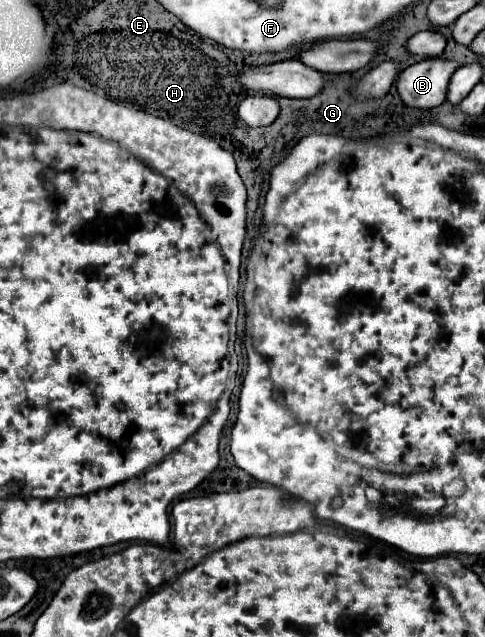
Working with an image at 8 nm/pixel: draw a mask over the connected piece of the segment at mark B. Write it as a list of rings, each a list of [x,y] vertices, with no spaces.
[[[426,58],[400,72],[396,88],[406,106],[434,108],[446,102],[450,76],[458,68],[456,62],[444,58]]]

